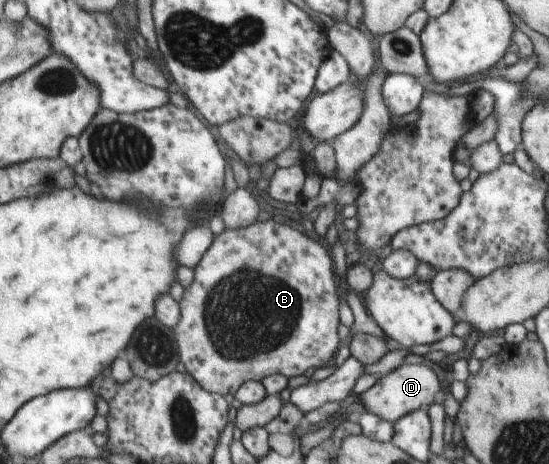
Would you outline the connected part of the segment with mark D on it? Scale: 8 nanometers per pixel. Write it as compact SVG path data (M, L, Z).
M401 365L391 373L380 376L377 383L359 397L361 405L365 407L365 412L375 413L391 424L401 417L419 410L428 408L442 397L442 384L437 377L437 373L426 365Z

